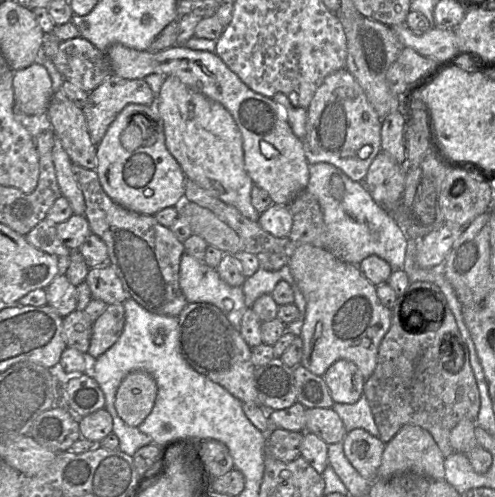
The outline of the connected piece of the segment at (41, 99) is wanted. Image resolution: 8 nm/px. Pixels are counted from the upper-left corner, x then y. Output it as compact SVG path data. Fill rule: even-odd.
M37 62L14 72L13 90L15 104L27 115L47 113L54 95L49 73Z

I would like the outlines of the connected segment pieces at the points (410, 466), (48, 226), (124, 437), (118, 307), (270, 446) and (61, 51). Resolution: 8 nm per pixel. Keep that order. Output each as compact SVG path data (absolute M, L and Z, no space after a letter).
M405 425L385 444L377 479L388 479L402 473L415 473L431 479L445 478L444 459L441 450L431 434L415 425Z
M45 218L25 236L25 239L35 248L56 256L61 261L67 261L72 251L58 238L56 225Z
M106 393L106 398L108 400L107 411L110 413L113 420L112 433L119 439L118 449L133 456L139 448L151 444L152 439L148 435L142 433L138 427L127 425L120 418L115 408L115 397L107 395Z
M123 303L107 305L104 312L93 323L87 353L95 359L105 353L120 337L124 324Z
M271 428L267 433L266 453L275 459L289 462L300 456L303 432Z
M82 37L61 42L53 64L65 80L86 92L93 91L112 75L106 52Z

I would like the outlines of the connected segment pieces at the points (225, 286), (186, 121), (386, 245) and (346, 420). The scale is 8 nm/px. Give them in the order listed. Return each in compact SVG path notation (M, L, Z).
M184 252L180 262L179 285L188 303L206 302L217 306L240 331L247 306L241 286L231 286L208 266Z
M175 76L165 77L155 108L163 121L166 147L186 178L257 221L260 213L251 202L254 183L244 166L242 135L231 113L221 103L191 89Z
M325 162L310 164L309 172L306 189L317 198L329 232L344 245L344 259L339 260L359 265L368 256L377 255L393 269L402 269L408 236L392 214L374 201L364 183L351 180L340 169Z
M364 394L353 404L333 403L332 409L341 418L347 433L355 428L361 428L379 437L379 430Z

